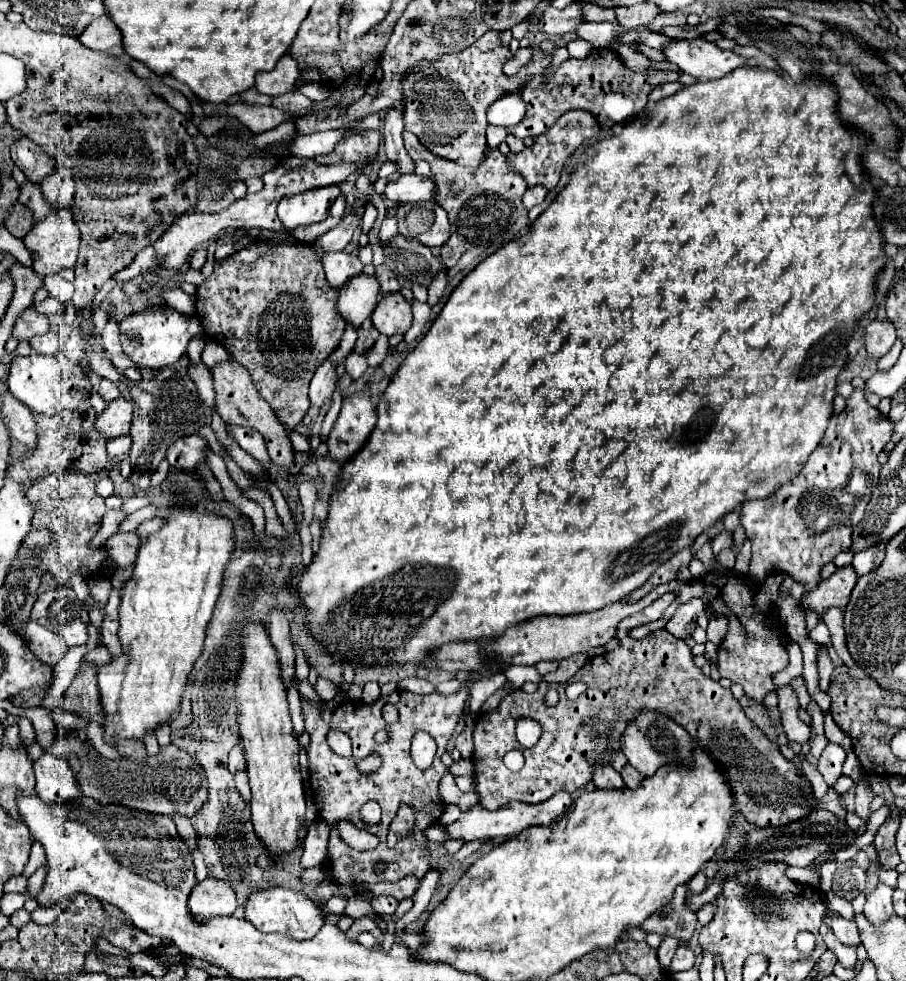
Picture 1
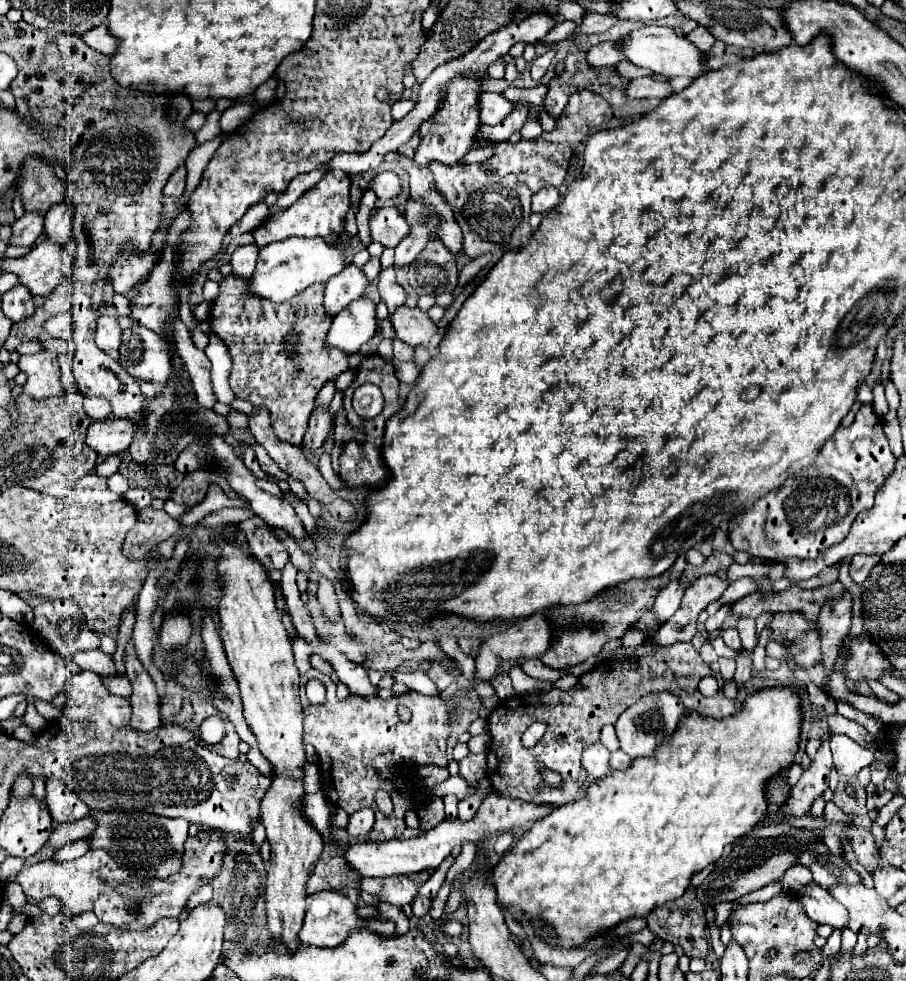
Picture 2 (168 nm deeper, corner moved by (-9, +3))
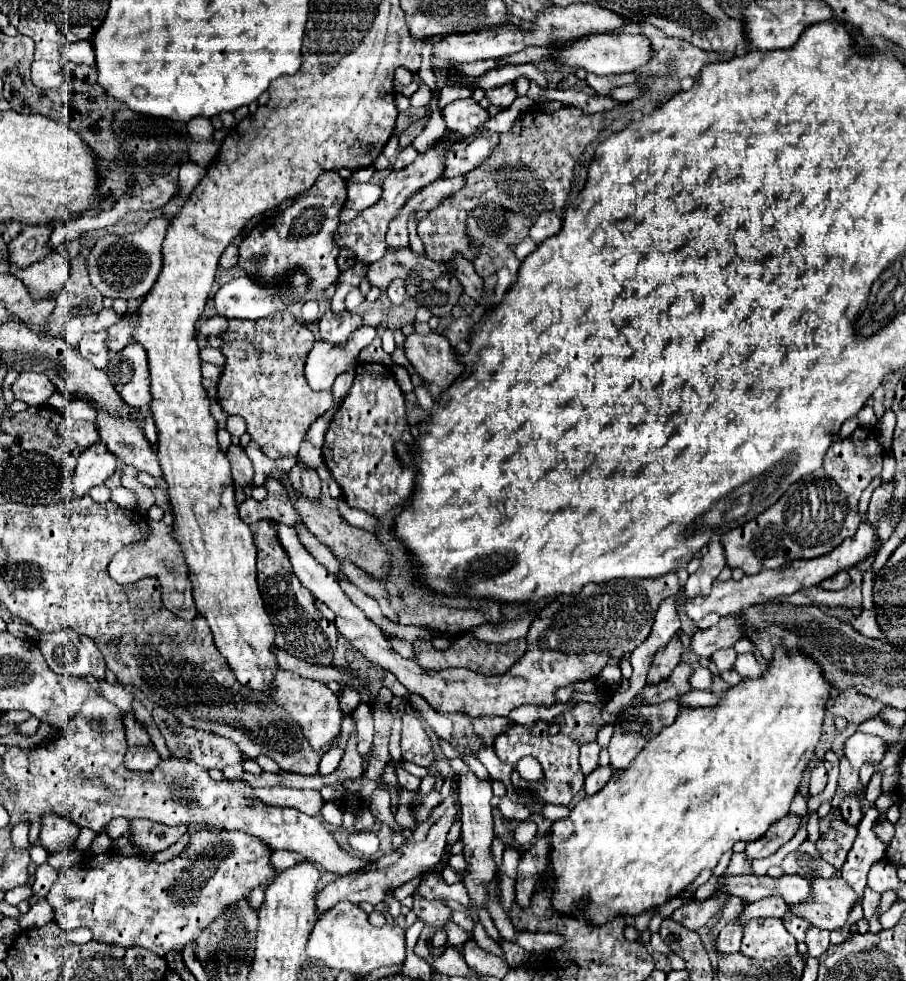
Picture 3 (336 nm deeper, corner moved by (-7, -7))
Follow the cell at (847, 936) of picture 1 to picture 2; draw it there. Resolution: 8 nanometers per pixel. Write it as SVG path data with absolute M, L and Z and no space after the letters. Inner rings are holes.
M810 883L810 885L802 887L800 901L806 907L806 913L812 921L830 923L836 929L846 929L848 927L846 909L836 899L832 899L832 895L826 889L818 887L816 883Z

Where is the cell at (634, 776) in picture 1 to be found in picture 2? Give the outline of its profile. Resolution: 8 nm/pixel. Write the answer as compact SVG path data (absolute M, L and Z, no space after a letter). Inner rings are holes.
M616 751L616 753L612 753L612 757L610 757L612 769L618 769L618 771L624 771L626 767L630 767L630 763L632 763L632 759L630 759L624 751Z

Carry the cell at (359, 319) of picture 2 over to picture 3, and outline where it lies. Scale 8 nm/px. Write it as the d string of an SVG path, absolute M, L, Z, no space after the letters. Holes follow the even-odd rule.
M360 327L356 335L352 335L352 343L340 351L340 347L332 347L332 343L316 341L306 359L306 381L312 391L328 391L334 379L352 369L358 353L372 343L376 337L374 327Z

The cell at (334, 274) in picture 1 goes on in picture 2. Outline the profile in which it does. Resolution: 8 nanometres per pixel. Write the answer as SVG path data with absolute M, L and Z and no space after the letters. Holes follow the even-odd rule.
M346 265L344 271L330 277L326 283L324 293L324 307L334 317L338 311L342 311L348 303L362 297L368 287L368 279L358 265Z

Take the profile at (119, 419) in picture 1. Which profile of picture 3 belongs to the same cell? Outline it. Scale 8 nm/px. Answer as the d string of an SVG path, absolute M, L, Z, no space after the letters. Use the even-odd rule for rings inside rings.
M94 443L78 457L78 465L72 473L72 491L76 497L86 497L92 487L104 485L104 481L116 471L118 459L104 443Z

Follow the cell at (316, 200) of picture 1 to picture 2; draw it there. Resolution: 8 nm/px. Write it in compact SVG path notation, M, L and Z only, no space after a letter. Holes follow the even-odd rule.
M338 169L334 173L328 173L318 185L308 189L290 209L284 213L276 213L274 217L268 217L260 227L254 229L256 245L264 247L266 243L282 241L286 237L324 237L326 241L334 241L336 235L344 227L344 219L350 205L350 177Z

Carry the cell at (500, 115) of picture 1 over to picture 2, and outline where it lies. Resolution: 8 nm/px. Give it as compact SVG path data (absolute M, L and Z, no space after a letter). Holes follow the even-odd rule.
M482 93L482 123L496 125L514 111L514 103L502 93Z

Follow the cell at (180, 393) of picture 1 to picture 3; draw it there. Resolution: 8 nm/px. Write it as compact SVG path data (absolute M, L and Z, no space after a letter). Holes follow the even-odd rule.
M232 445L226 453L230 465L232 465L232 477L234 477L234 483L238 485L238 489L246 487L250 481L252 481L252 475L254 475L254 469L252 469L252 461L248 459L248 455L244 453L244 449L240 445Z

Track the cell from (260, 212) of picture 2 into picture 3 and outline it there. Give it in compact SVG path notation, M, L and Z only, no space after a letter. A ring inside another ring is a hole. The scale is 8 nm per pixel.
M228 245L228 247L226 247L226 251L224 251L224 255L220 257L220 267L230 269L230 267L234 267L234 265L236 265L236 261L238 261L238 247Z

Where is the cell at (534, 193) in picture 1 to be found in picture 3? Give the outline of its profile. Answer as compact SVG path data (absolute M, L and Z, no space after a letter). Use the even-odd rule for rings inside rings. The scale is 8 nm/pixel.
M550 211L550 213L542 213L540 217L536 217L532 221L532 229L530 229L530 239L540 245L544 239L556 235L562 227L562 219L558 217L558 213Z

